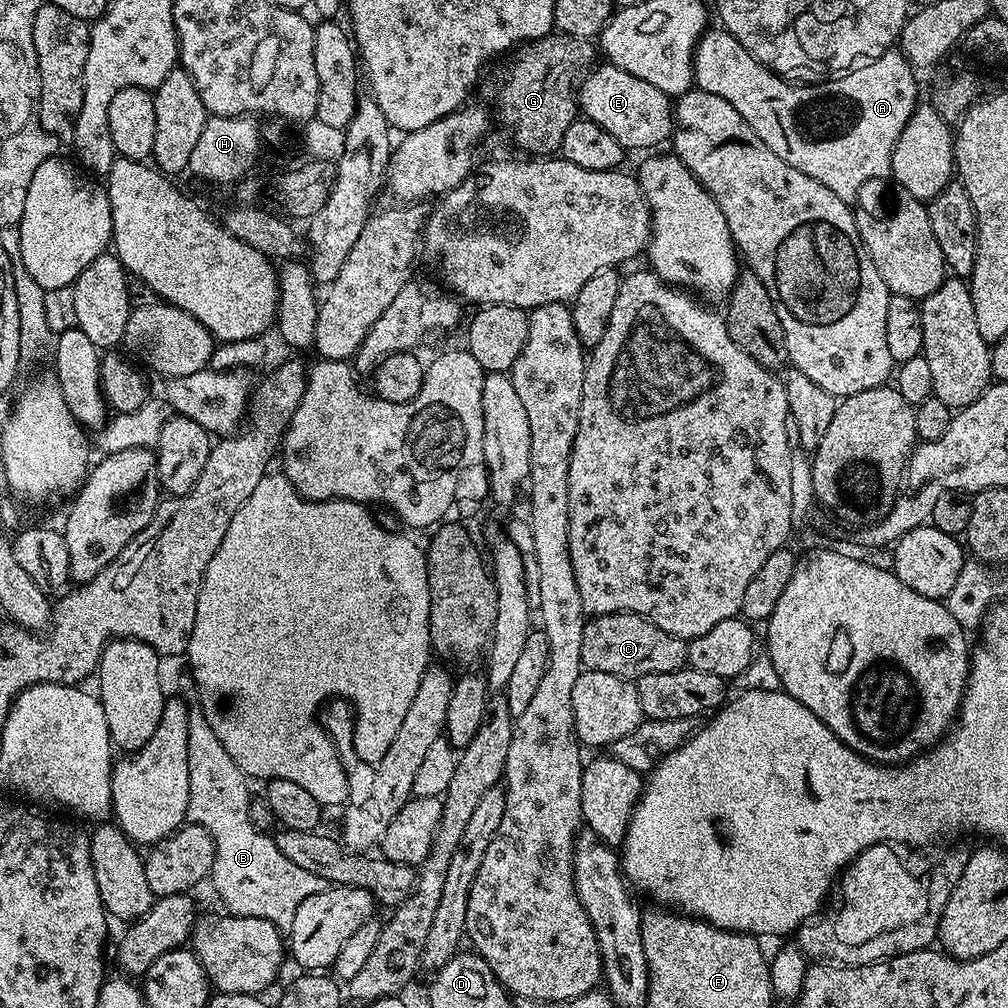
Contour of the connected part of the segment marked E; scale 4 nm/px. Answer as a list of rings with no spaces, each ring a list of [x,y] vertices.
[[[607,62],[593,67],[581,80],[578,108],[587,119],[598,122],[606,134],[614,134],[625,150],[656,150],[659,144],[667,145],[674,135],[674,104],[669,96],[658,86],[650,86],[650,82],[642,82],[642,78],[634,78],[634,74]]]

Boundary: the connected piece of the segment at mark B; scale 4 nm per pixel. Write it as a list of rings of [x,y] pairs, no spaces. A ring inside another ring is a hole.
[[[188,704],[188,795],[189,824],[200,824],[212,836],[216,847],[210,873],[210,885],[224,903],[223,911],[233,916],[253,916],[270,922],[281,930],[291,928],[294,914],[310,894],[321,892],[326,883],[315,874],[290,862],[267,831],[256,828],[248,816],[249,777],[226,754],[218,734],[210,730],[202,706]]]

